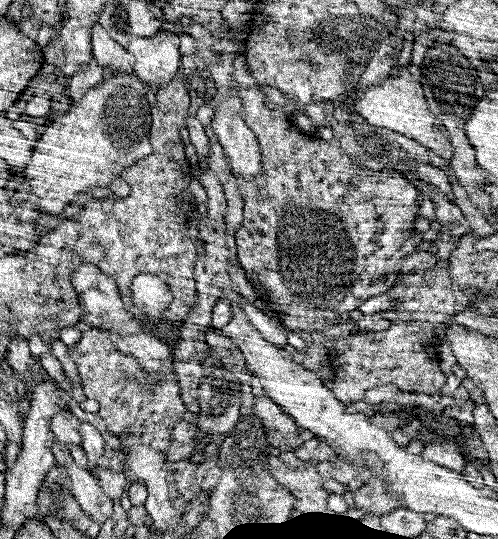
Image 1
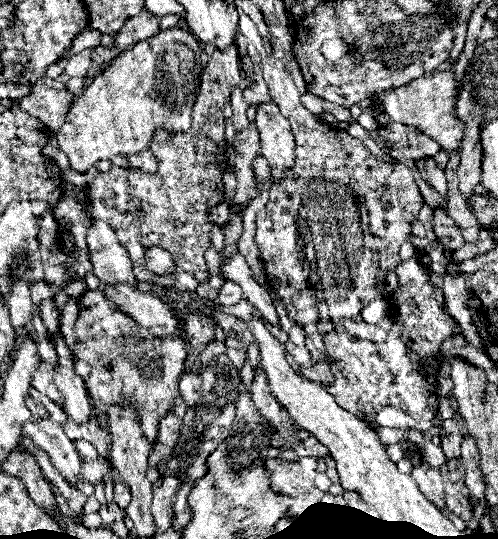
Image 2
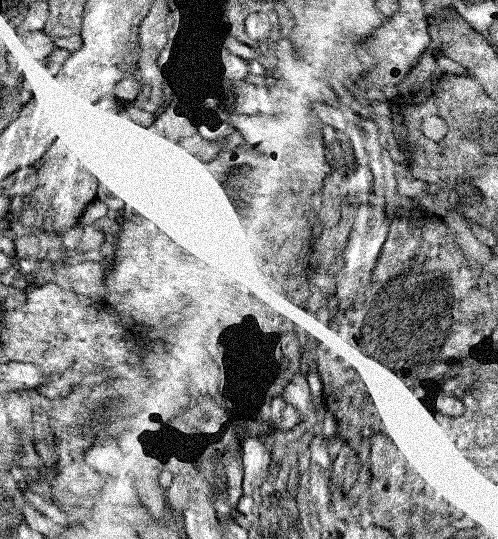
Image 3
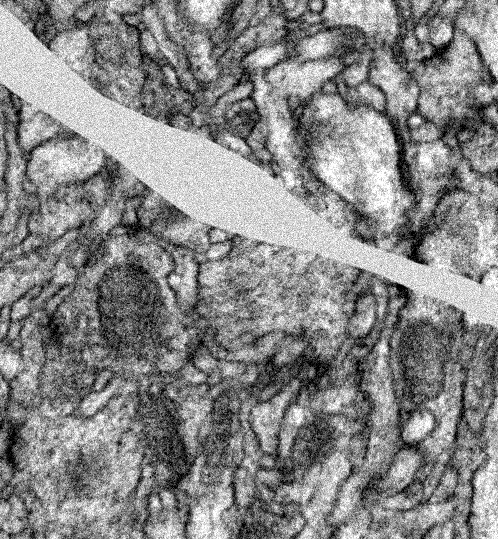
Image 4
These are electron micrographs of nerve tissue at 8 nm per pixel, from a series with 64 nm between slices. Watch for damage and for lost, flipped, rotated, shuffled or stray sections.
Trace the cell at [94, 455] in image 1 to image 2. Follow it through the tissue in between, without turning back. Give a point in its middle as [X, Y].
[77, 405]

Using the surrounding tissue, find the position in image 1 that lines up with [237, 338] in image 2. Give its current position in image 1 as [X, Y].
[233, 354]

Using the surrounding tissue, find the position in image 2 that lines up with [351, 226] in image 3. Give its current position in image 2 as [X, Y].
[260, 130]

